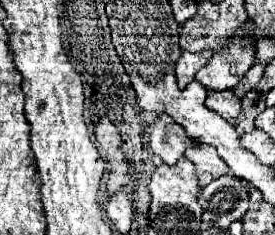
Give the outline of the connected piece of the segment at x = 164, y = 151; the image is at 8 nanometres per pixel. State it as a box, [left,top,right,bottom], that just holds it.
[151,114,193,166]

